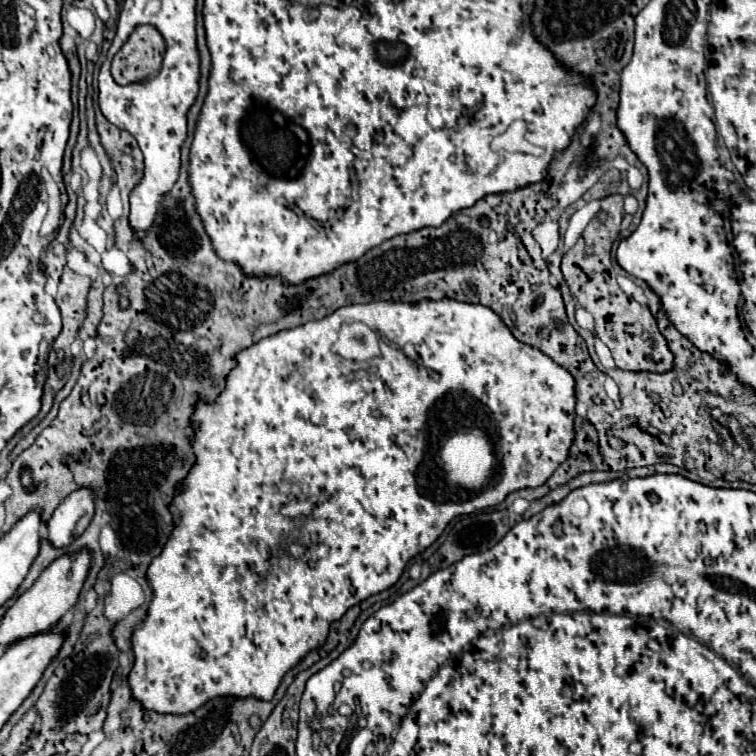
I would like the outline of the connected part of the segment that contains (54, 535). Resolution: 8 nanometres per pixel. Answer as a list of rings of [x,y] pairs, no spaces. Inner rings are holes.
[[[83,486],[71,492],[47,522],[49,542],[57,548],[71,544],[89,526],[95,514],[95,492],[91,486]]]

